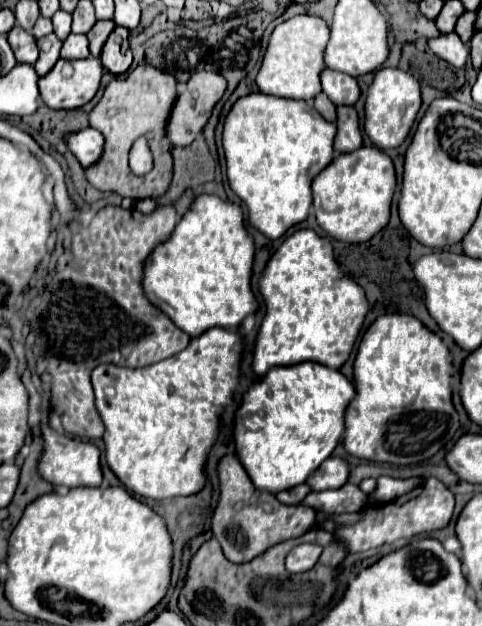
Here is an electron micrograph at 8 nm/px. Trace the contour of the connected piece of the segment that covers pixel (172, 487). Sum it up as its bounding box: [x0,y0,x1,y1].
[91,327,243,499]

